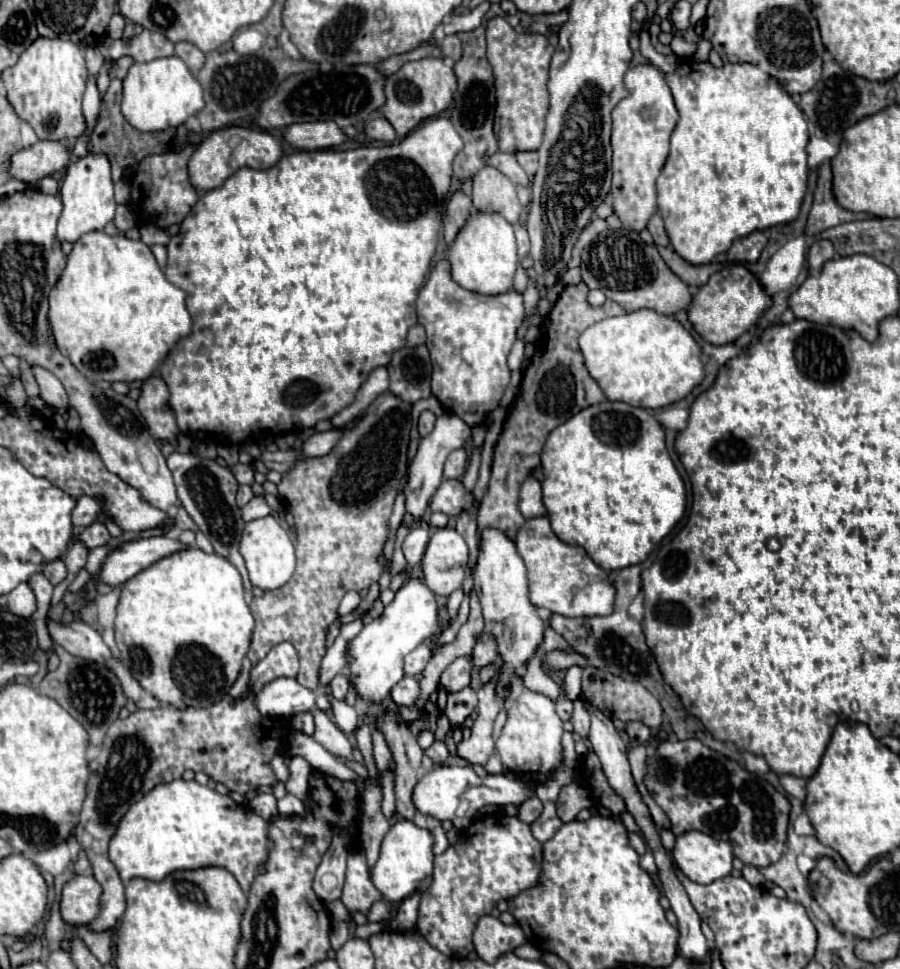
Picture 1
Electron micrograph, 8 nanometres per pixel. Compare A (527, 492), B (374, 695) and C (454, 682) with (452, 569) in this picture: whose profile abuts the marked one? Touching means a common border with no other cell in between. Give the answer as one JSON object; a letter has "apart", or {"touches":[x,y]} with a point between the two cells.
{"A":"apart","B":{"touches":[426,586]},"C":"apart"}

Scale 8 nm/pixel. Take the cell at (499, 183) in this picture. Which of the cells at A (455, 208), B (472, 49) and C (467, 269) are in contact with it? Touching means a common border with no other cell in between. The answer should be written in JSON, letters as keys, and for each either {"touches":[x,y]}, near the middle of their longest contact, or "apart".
{"A":{"touches":[472,203]},"B":{"touches":[478,170]},"C":{"touches":[496,213]}}

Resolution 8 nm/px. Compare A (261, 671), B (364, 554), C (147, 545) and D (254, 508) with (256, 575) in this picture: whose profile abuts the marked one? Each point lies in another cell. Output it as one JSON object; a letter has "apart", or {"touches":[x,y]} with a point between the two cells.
{"A":"apart","B":{"touches":[292,572]},"C":"apart","D":{"touches":[259,517]}}

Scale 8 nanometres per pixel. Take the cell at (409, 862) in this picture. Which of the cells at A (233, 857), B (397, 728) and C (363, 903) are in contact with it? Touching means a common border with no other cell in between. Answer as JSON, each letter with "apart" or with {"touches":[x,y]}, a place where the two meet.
{"A":"apart","B":{"touches":[413,823]},"C":{"touches":[374,884]}}

